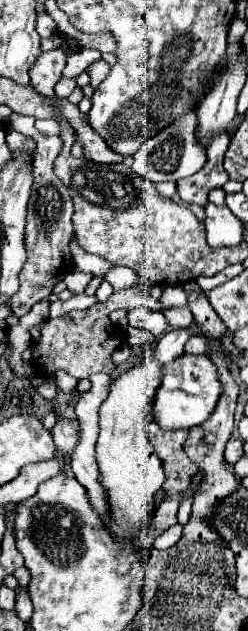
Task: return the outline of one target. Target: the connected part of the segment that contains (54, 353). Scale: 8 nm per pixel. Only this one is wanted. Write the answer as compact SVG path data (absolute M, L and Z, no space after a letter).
M132 286L132 288L124 288L124 290L114 290L114 294L104 304L96 304L88 310L74 310L64 318L46 320L44 328L42 328L42 336L36 342L36 348L32 354L34 366L46 376L52 370L62 368L76 380L88 378L94 372L114 370L110 356L122 344L122 340L118 340L120 332L116 332L116 326L112 326L112 322L108 318L110 312L120 310L120 308L128 310L128 308L142 306L142 304L156 304L156 310L164 312L164 306L160 302L162 292L164 292L162 286Z

